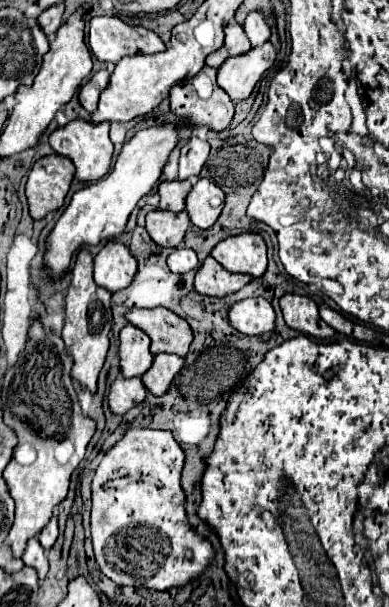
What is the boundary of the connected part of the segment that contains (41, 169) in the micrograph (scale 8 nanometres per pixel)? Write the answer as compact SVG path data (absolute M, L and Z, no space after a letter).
M50 154L40 158L26 182L26 198L30 216L34 220L44 218L50 210L58 210L70 190L74 178L74 164L64 156Z

